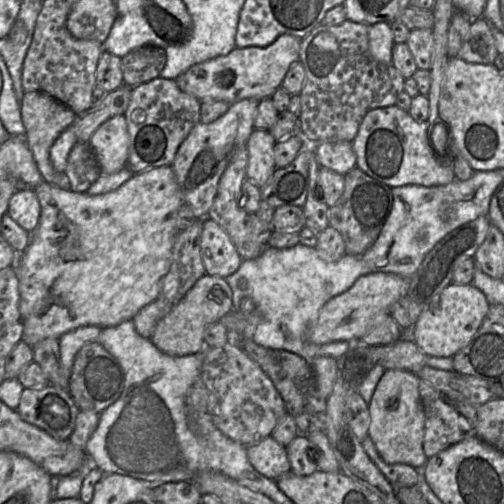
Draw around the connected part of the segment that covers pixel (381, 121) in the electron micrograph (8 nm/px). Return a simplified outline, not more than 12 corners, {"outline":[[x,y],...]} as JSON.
{"outline":[[396,104],[369,110],[356,167],[389,187],[439,186],[452,167],[427,121]]}

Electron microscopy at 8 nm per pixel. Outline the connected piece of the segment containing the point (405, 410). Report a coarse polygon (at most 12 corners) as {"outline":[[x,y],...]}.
{"outline":[[387,370],[368,437],[387,464],[425,465],[415,373]]}

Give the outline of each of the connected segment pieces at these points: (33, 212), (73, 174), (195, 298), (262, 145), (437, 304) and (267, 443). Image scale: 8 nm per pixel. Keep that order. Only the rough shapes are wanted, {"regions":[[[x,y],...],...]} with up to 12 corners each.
{"regions":[[[33,188],[13,194],[8,214],[28,232],[40,222]],[[77,141],[64,173],[87,192],[102,170],[89,142]],[[203,275],[158,322],[170,356],[202,352],[205,329],[232,310],[224,278]],[[254,129],[247,179],[264,186],[276,169],[276,139]],[[451,283],[422,312],[412,341],[453,357],[489,305],[472,284]],[[272,436],[246,446],[266,478],[291,472],[287,448]]]}

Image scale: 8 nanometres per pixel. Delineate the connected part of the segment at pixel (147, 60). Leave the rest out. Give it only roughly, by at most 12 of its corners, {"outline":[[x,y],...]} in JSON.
{"outline":[[141,46],[122,57],[123,84],[160,76],[166,51]]}

